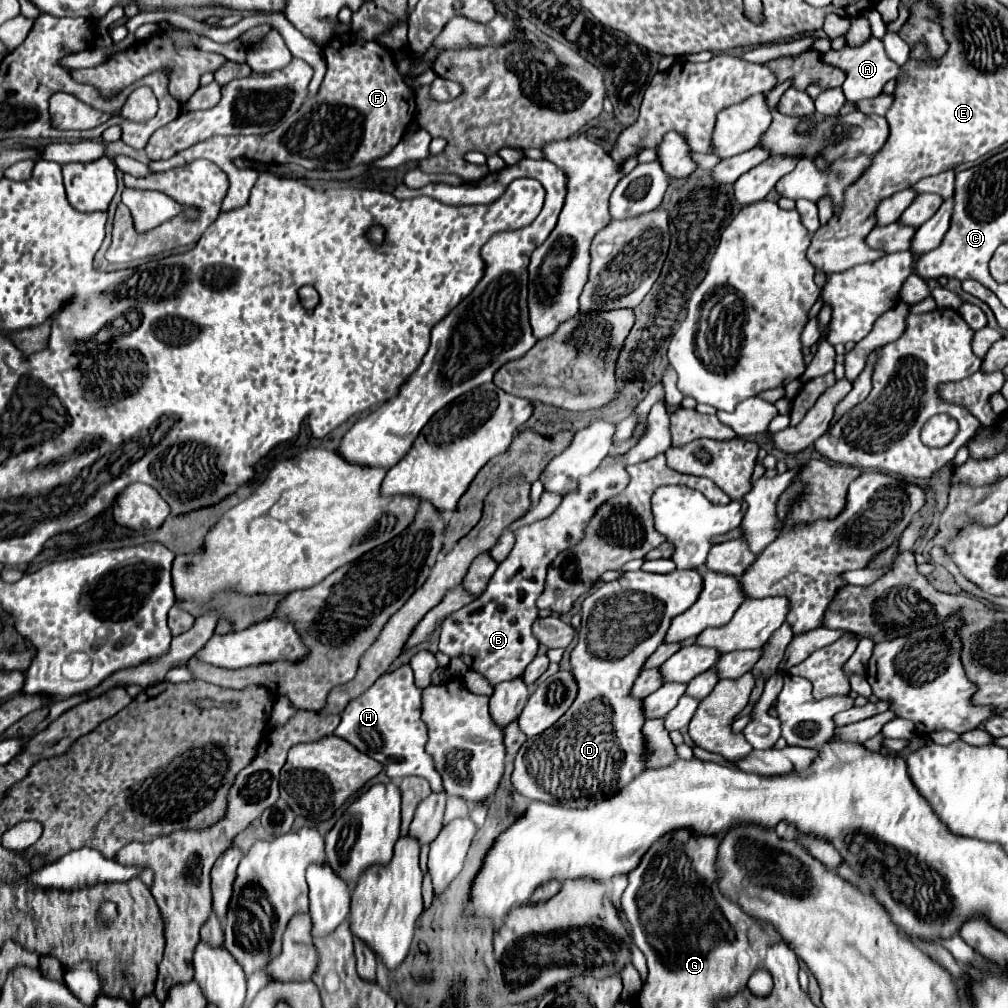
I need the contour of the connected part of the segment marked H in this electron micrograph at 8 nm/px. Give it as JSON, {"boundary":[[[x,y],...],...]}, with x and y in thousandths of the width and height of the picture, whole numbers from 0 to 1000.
{"boundary":[[[405,660],[379,670],[363,688],[349,693],[339,705],[339,715],[331,729],[349,737],[355,745],[377,755],[387,773],[417,769],[425,773],[429,785],[440,785],[438,771],[431,763],[429,751],[423,747],[423,719],[417,713],[419,707],[419,684],[411,680],[411,670]]]}

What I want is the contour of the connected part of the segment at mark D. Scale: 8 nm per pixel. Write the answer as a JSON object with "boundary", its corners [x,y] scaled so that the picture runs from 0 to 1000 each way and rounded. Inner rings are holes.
{"boundary":[[[671,564],[661,570],[627,566],[627,572],[617,570],[607,578],[599,578],[579,594],[575,632],[573,640],[567,644],[565,650],[565,666],[573,680],[573,689],[569,693],[569,699],[546,723],[528,733],[522,733],[522,737],[516,741],[508,767],[508,779],[512,781],[514,787],[518,787],[524,793],[540,795],[546,799],[573,801],[573,797],[579,791],[583,793],[591,787],[607,791],[631,769],[641,765],[643,741],[637,729],[637,719],[641,711],[637,693],[627,691],[625,686],[631,672],[639,664],[641,654],[653,644],[653,640],[657,640],[667,614],[679,608],[683,602],[687,602],[694,586],[696,586],[694,566]]]}

